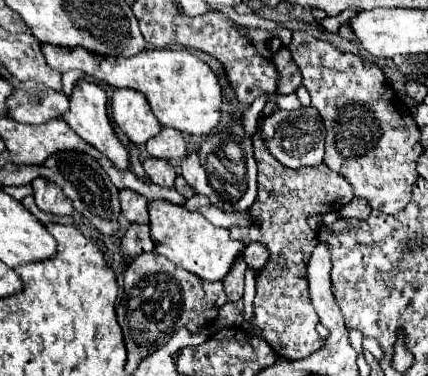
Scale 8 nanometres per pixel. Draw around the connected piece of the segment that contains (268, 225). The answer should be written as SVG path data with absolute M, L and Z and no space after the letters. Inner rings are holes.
M257 128L253 134L255 158L259 166L259 194L251 206L251 216L255 220L249 228L231 228L231 238L251 244L253 240L265 244L271 252L271 258L257 278L257 294L253 300L253 320L241 324L245 334L257 334L265 338L271 348L287 360L301 360L313 354L323 346L315 330L315 310L309 300L307 290L307 262L311 258L313 246L317 246L317 234L307 226L307 216L325 214L329 208L341 208L345 202L353 200L353 188L325 164L313 168L287 168L277 162L265 142L263 134Z

